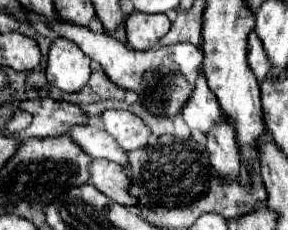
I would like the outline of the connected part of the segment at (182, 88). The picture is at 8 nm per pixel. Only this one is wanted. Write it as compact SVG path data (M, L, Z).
M56 22L50 26L56 36L64 36L72 42L76 42L82 52L94 60L100 62L106 70L108 78L120 86L122 90L130 90L136 94L142 94L144 108L154 116L176 116L182 112L182 104L190 100L190 92L194 92L194 84L198 76L202 74L202 50L198 46L190 44L174 44L174 46L152 46L150 50L138 52L130 46L124 46L116 38L104 34L104 32L90 32L88 28Z

